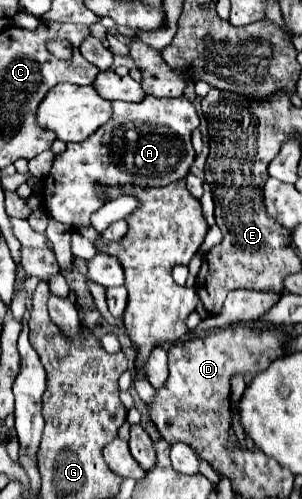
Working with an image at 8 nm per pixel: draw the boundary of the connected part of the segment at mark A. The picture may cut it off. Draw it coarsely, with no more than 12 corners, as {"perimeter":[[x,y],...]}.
{"perimeter":[[186,97],[116,101],[56,155],[48,213],[90,227],[96,183],[162,187],[196,159]]}

